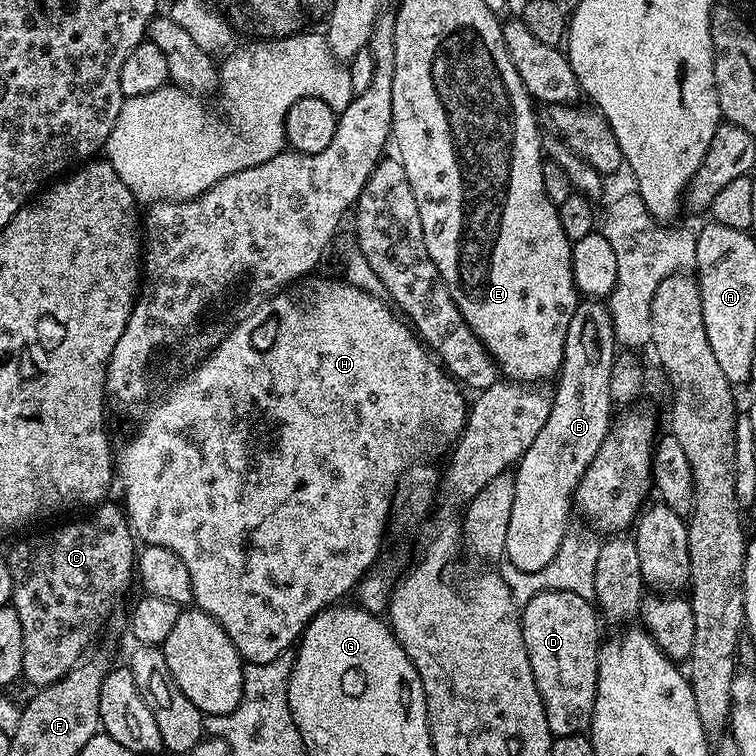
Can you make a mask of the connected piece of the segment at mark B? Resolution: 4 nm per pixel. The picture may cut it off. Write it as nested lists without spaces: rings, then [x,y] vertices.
[[[600,298],[581,299],[566,330],[564,357],[558,373],[560,382],[554,387],[550,418],[538,430],[538,438],[534,438],[514,472],[514,510],[510,510],[504,556],[520,574],[545,568],[550,558],[558,554],[562,538],[570,531],[568,515],[574,512],[576,488],[614,423],[610,376],[617,353],[609,305]]]

